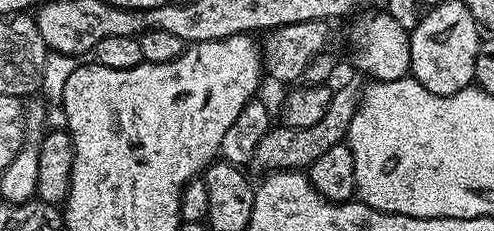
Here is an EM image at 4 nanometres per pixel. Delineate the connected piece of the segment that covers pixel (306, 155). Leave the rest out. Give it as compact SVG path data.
M345 85L340 90L334 92L331 103L319 119L319 123L314 123L312 127L291 127L282 124L278 127L272 127L259 140L258 146L255 147L252 157L252 164L258 165L264 171L305 171L319 155L326 153L331 147L342 144L348 138L351 119L355 115L359 104L359 89L353 85Z

